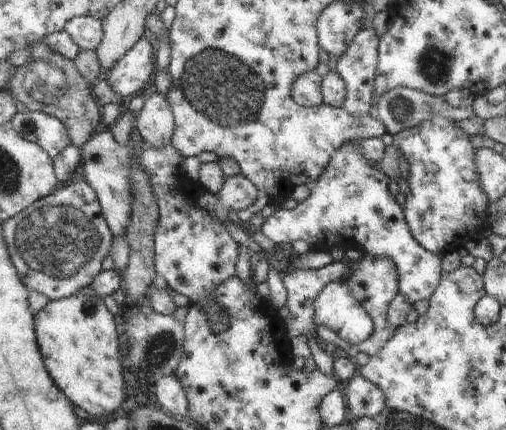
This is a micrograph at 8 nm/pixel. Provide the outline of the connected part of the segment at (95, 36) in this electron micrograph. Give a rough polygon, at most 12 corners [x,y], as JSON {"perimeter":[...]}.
{"perimeter":[[91,16],[66,23],[65,31],[82,51],[104,41],[104,23]]}

